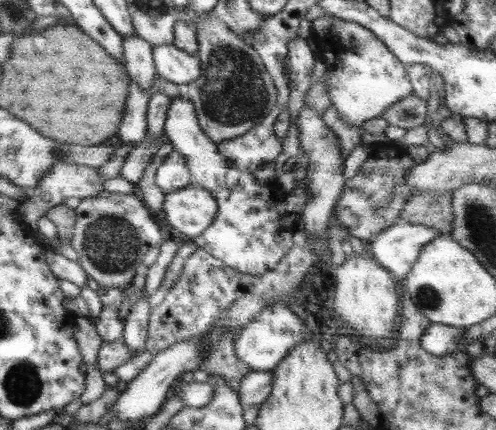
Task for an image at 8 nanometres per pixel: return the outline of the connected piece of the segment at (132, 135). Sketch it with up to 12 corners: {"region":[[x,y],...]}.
{"region":[[129,77],[121,143],[141,143],[153,91]]}

